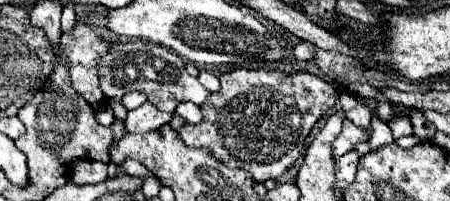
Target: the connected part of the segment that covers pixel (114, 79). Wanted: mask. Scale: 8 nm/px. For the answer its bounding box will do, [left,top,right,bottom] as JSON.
[98,38,208,112]

